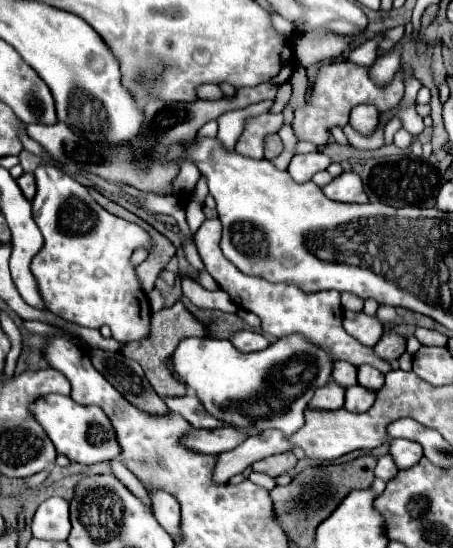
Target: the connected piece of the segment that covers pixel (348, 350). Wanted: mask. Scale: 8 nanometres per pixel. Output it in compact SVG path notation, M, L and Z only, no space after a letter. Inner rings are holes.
M206 219L198 233L194 235L198 253L204 261L204 267L208 273L218 281L220 289L228 291L236 307L256 313L262 319L262 331L274 337L286 337L292 333L304 333L312 343L324 347L330 353L336 353L336 359L344 359L356 367L370 363L376 369L388 373L392 371L392 365L384 359L380 359L372 347L364 347L358 339L352 339L342 327L342 307L340 307L340 293L338 291L318 291L318 293L306 293L300 291L300 287L292 283L268 283L266 279L244 275L236 265L232 265L228 259L224 259L220 251L220 233L222 225L220 219Z

